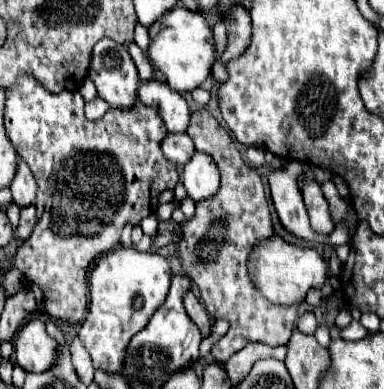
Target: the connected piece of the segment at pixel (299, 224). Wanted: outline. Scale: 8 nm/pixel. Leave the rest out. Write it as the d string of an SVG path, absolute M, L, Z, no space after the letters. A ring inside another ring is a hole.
M289 161L289 165L285 169L279 169L279 171L273 171L269 175L269 187L271 187L271 199L273 199L273 205L275 205L275 211L279 215L279 221L281 225L285 227L285 231L289 231L291 235L303 239L303 241L309 241L309 243L323 243L323 245L331 245L331 247L339 247L343 243L349 243L351 237L347 233L347 227L345 225L337 225L329 235L319 235L319 233L313 233L311 225L309 225L309 217L307 217L307 209L303 205L303 197L301 197L301 191L299 191L299 177L303 175L303 163L301 161Z

